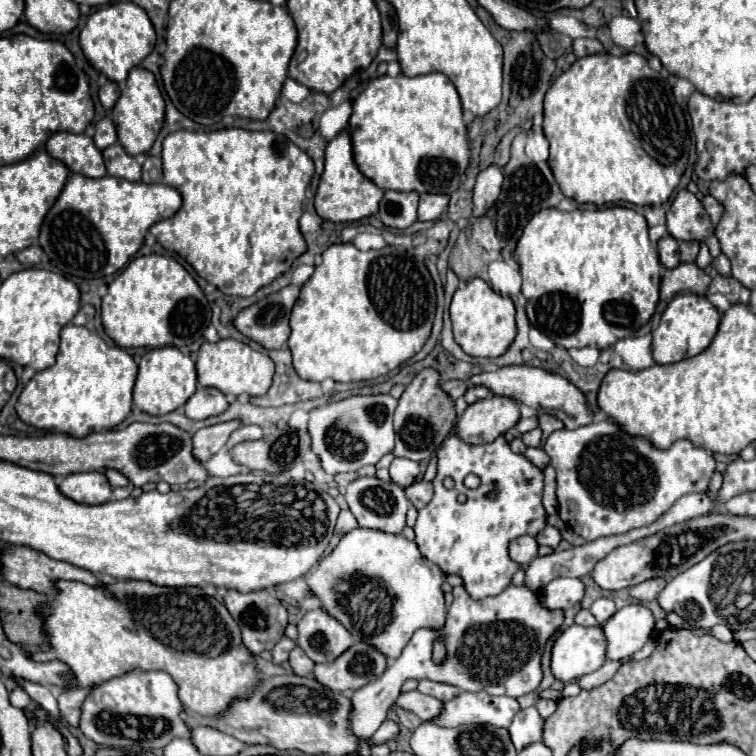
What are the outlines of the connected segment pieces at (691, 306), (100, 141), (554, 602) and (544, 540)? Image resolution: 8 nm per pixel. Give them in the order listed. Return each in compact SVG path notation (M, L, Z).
M678 294L674 296L666 310L662 312L662 318L658 326L652 330L652 356L656 364L672 364L680 362L684 358L692 358L708 348L712 338L716 336L720 326L720 312L710 304L706 296L696 294Z
M110 116L102 118L102 120L96 124L94 144L96 144L100 150L104 150L104 148L108 148L110 144L116 144L116 140L118 140L118 136L116 136L116 126L114 126L112 118L110 118Z
M556 578L540 590L542 606L550 610L566 610L576 606L584 596L584 584L578 578Z
M546 524L544 530L538 532L534 538L538 540L538 544L546 544L546 546L550 546L550 548L556 548L556 546L560 544L560 540L562 540L560 532L558 532L554 526L550 526L550 524Z

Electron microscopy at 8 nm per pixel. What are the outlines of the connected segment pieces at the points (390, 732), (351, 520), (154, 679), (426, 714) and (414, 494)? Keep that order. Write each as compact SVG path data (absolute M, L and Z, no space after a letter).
M386 720L386 722L376 730L376 734L370 738L370 744L384 744L384 742L396 738L396 734L398 734L398 726L396 726L394 722Z
M342 510L340 512L340 516L338 516L338 524L336 524L336 530L334 530L334 536L332 536L332 540L330 540L330 544L328 544L328 550L326 550L326 554L338 544L338 540L346 534L346 532L350 532L350 530L354 530L358 526L358 522L356 522L356 518L354 518L354 514L350 512L350 510Z
M130 670L124 672L122 676L116 676L114 680L106 680L102 684L96 684L90 694L86 696L82 708L80 708L80 730L86 738L98 742L98 744L106 744L106 746L114 746L114 748L148 748L148 750L156 750L156 748L164 748L170 740L174 738L190 738L190 730L188 726L182 722L180 718L180 710L182 710L182 702L178 700L178 688L174 684L174 680L166 674L166 672L146 672L146 670Z
M410 690L410 692L400 692L398 700L394 702L398 708L404 708L408 712L414 712L416 716L420 716L422 720L430 720L432 716L436 716L442 710L442 702L426 696L418 690Z
M416 482L416 484L406 488L406 496L416 510L422 510L432 500L432 484Z

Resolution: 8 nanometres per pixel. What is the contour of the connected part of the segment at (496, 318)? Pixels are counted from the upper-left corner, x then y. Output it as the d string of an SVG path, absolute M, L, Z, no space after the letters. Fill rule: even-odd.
M474 278L466 282L464 288L458 288L452 304L450 304L450 318L454 328L454 340L462 346L462 350L474 358L498 358L502 356L516 336L516 322L514 322L514 302L496 294L482 278Z

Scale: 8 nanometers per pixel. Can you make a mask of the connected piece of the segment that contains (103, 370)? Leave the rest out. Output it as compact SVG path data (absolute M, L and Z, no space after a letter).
M66 324L60 340L56 364L36 372L24 386L16 402L20 420L34 428L78 438L118 426L132 408L132 386L138 374L134 358L118 346L108 346L96 332L84 326Z

